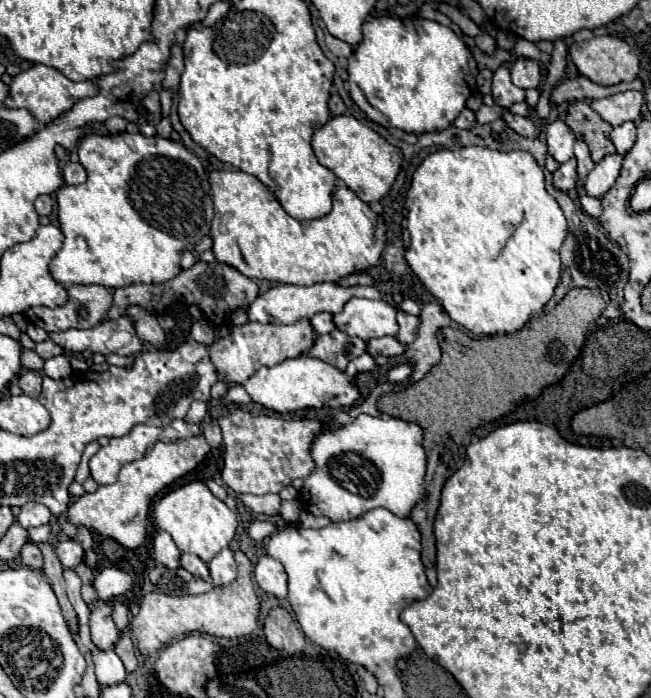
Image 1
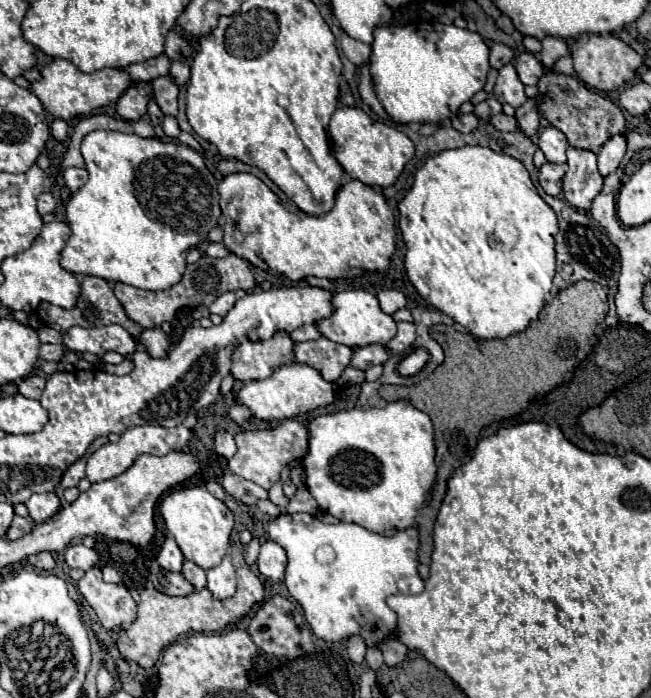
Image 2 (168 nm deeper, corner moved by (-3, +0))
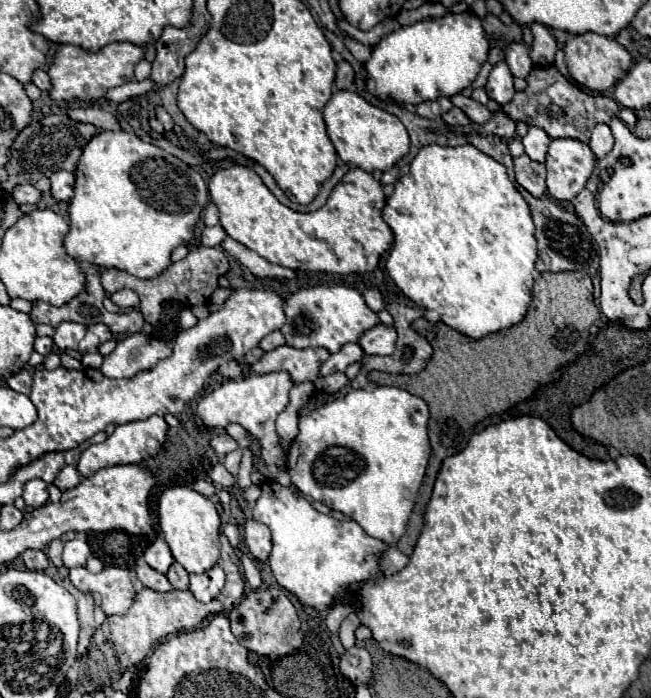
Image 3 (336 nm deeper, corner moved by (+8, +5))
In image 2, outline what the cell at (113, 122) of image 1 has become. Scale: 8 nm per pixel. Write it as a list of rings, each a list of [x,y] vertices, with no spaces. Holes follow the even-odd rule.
[[[134,82],[118,100],[116,110],[126,120],[140,120],[146,114],[146,106],[152,94],[150,82]]]

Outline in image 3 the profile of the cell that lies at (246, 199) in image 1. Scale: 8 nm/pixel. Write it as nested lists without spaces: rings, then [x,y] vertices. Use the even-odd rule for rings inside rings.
[[[235,165],[229,169],[219,169],[209,181],[211,201],[217,205],[221,215],[221,225],[225,233],[245,245],[247,249],[259,253],[263,259],[275,265],[283,265],[289,269],[301,271],[326,272],[330,274],[363,273],[363,256],[369,260],[369,271],[373,271],[381,259],[381,255],[391,247],[393,233],[389,225],[383,221],[381,211],[385,207],[383,185],[363,169],[349,169],[345,177],[333,187],[327,203],[313,213],[297,213],[285,205],[281,205],[273,193],[263,185],[259,175],[245,165]]]

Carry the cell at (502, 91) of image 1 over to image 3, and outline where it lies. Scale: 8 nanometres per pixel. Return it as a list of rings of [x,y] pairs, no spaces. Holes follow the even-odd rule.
[[[497,63],[493,65],[493,71],[489,73],[487,85],[485,85],[487,95],[497,101],[499,105],[505,105],[513,99],[515,89],[513,89],[513,75],[507,67],[507,63]]]

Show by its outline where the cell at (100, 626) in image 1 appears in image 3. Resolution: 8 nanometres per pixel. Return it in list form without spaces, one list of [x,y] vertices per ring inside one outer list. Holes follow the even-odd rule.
[[[75,567],[69,569],[69,579],[81,593],[99,595],[105,615],[125,615],[135,597],[129,573],[119,567],[107,567],[97,575],[87,567]]]

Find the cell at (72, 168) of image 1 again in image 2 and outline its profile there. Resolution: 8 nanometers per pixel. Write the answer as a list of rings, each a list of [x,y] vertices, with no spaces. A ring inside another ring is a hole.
[[[66,168],[64,170],[64,182],[70,188],[70,192],[80,190],[88,180],[88,172],[84,168]]]

